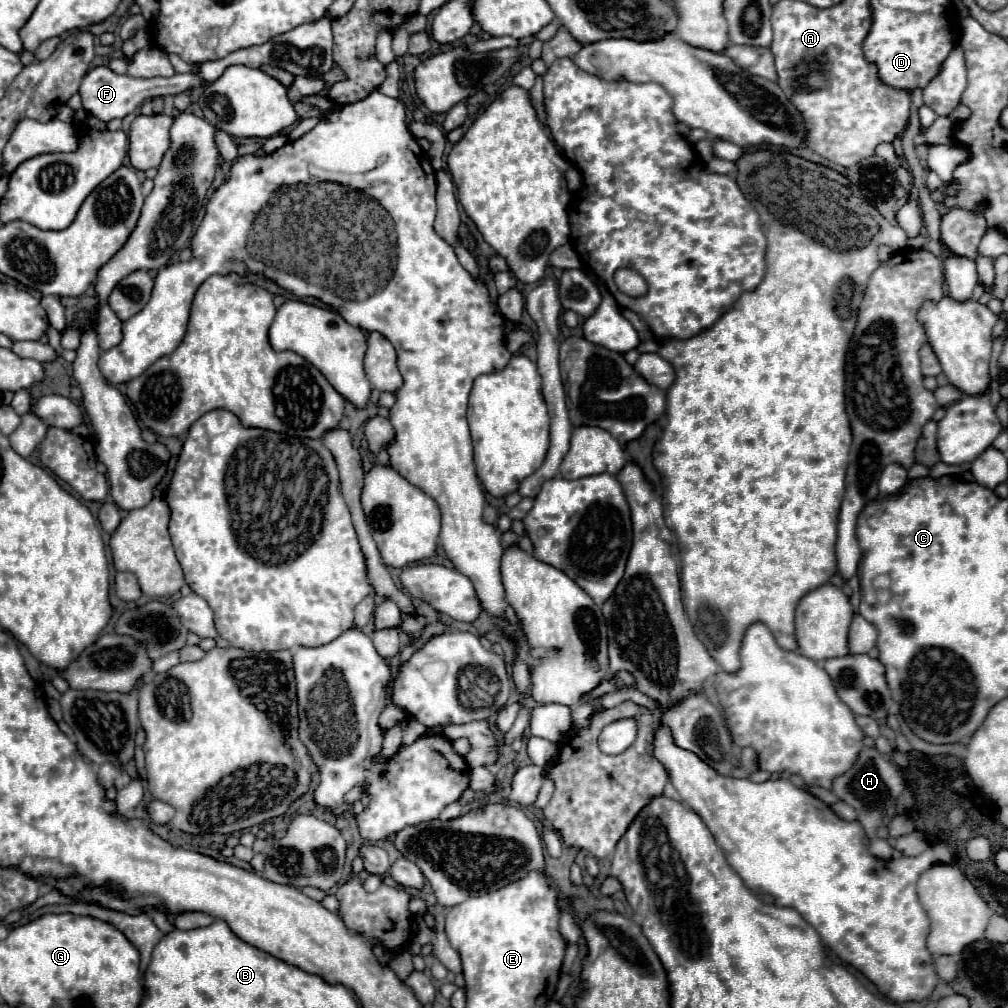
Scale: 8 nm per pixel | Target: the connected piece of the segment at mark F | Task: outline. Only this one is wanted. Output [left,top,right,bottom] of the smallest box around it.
[75,66,203,122]

